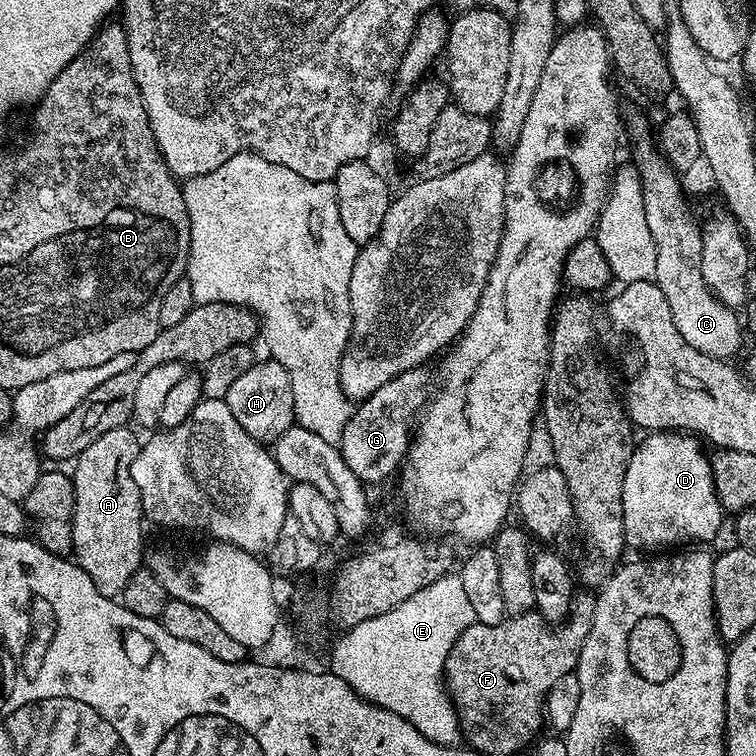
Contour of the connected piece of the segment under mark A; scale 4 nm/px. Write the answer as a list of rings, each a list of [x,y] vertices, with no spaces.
[[[125,426],[118,430],[106,430],[102,438],[96,439],[93,444],[86,446],[86,450],[82,450],[82,454],[74,461],[76,469],[71,469],[70,472],[74,486],[72,551],[75,563],[79,564],[80,569],[86,574],[90,574],[94,586],[101,594],[113,598],[121,595],[127,582],[130,581],[130,576],[142,568],[142,561],[146,556],[146,551],[144,552],[145,521],[142,519],[140,510],[140,495],[138,486],[134,486],[134,478],[130,474],[130,466],[134,466],[134,458],[138,458],[142,440],[130,429],[131,427]]]

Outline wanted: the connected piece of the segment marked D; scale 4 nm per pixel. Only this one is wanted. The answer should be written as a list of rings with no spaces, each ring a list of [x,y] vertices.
[[[657,432],[649,433],[644,439],[646,439],[641,445],[640,443],[633,449],[630,462],[627,464],[626,477],[623,479],[622,488],[622,508],[623,508],[623,530],[625,543],[632,549],[632,547],[638,550],[664,550],[666,546],[672,546],[674,544],[680,544],[676,546],[682,546],[684,542],[710,542],[713,537],[716,536],[718,530],[724,523],[724,511],[720,505],[720,500],[717,498],[716,487],[713,484],[712,463],[708,454],[704,454],[700,444],[701,441],[693,435],[681,432]]]

